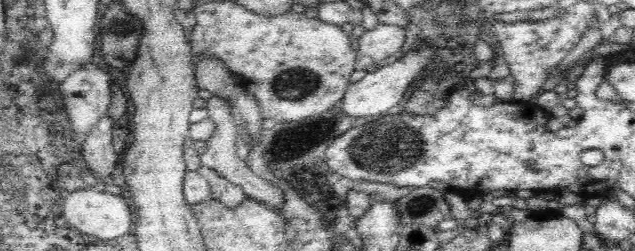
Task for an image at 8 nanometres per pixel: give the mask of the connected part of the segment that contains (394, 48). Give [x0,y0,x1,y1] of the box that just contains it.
[355,24,407,71]

